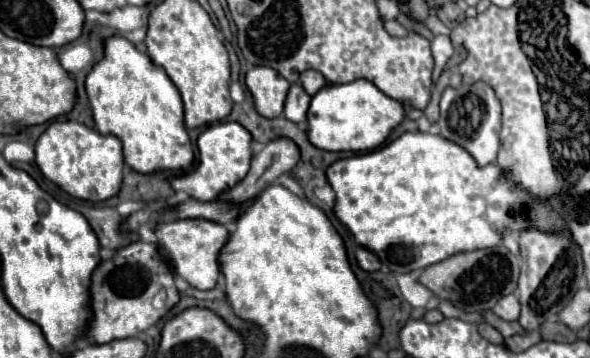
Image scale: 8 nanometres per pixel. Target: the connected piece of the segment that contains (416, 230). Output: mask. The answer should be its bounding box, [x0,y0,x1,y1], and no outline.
[326,131,556,273]

